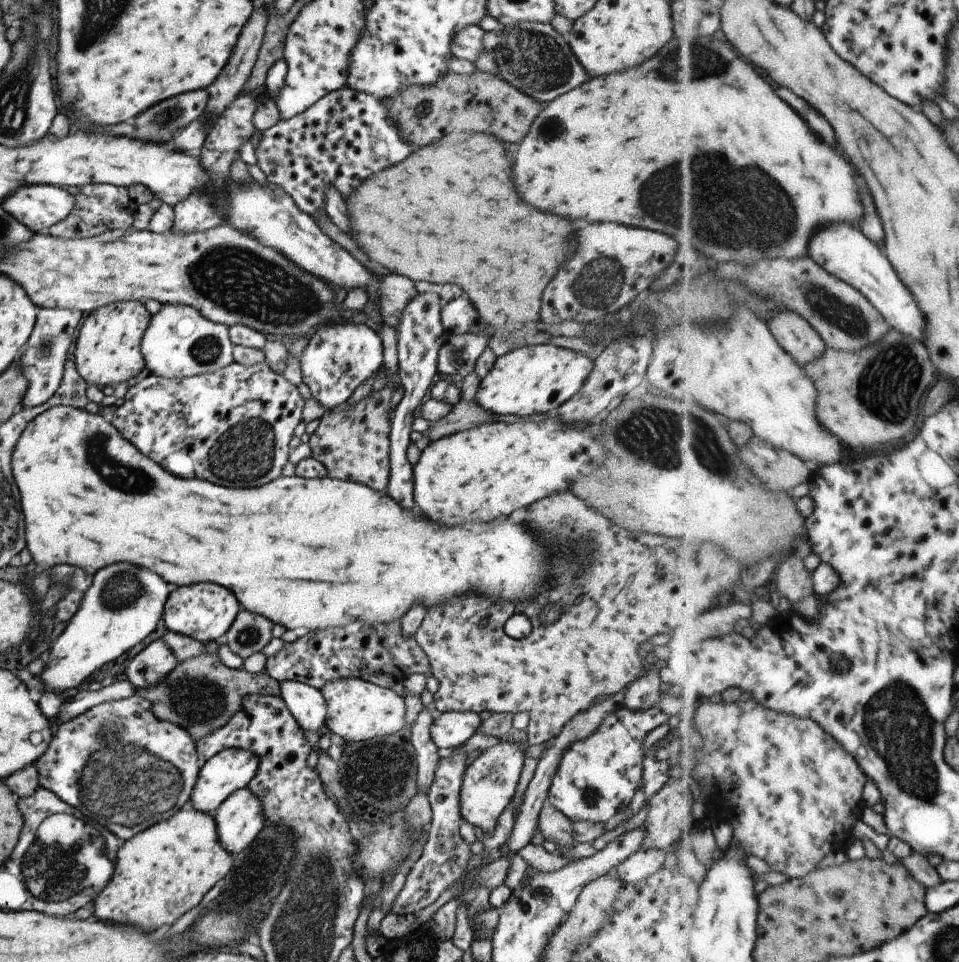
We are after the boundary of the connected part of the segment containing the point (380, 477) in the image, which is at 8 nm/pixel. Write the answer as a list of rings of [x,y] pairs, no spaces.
[[[385,383],[379,390],[372,390],[367,396],[356,404],[341,403],[339,406],[327,409],[319,418],[319,424],[315,431],[309,435],[308,445],[311,457],[322,464],[330,479],[351,481],[365,485],[367,488],[385,493],[389,472],[389,429],[392,408],[390,398],[392,387]]]

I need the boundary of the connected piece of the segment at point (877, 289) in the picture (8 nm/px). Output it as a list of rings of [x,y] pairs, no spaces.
[[[829,224],[815,232],[813,242],[809,244],[809,254],[813,256],[813,260],[817,260],[817,264],[825,264],[829,272],[841,276],[841,280],[861,288],[861,292],[865,292],[865,296],[869,296],[869,300],[873,300],[873,304],[877,304],[877,308],[885,312],[885,318],[893,328],[913,338],[923,338],[925,316],[919,310],[919,304],[915,302],[913,294],[905,288],[905,284],[899,280],[895,268],[891,266],[883,250],[875,242],[871,242],[861,230],[849,224]]]

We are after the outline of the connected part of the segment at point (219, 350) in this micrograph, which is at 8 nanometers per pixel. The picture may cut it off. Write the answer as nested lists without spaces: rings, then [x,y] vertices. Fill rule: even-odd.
[[[161,303],[159,310],[150,315],[147,328],[140,340],[140,353],[144,360],[144,368],[149,374],[166,379],[180,379],[216,371],[232,362],[233,344],[229,340],[228,326],[214,323],[201,316],[193,307],[180,304]]]

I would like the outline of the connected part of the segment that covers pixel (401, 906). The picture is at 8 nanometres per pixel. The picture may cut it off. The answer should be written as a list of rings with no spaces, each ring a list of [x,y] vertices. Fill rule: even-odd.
[[[455,752],[449,754],[449,756],[439,758],[433,782],[426,792],[432,812],[430,823],[427,824],[428,836],[426,842],[423,845],[421,855],[407,872],[403,886],[392,901],[391,908],[385,913],[406,915],[417,912],[431,904],[447,886],[459,882],[459,876],[463,874],[465,864],[471,856],[469,846],[461,841],[458,834],[459,825],[463,821],[458,811],[458,796],[460,795],[463,773],[471,756],[469,753]]]

